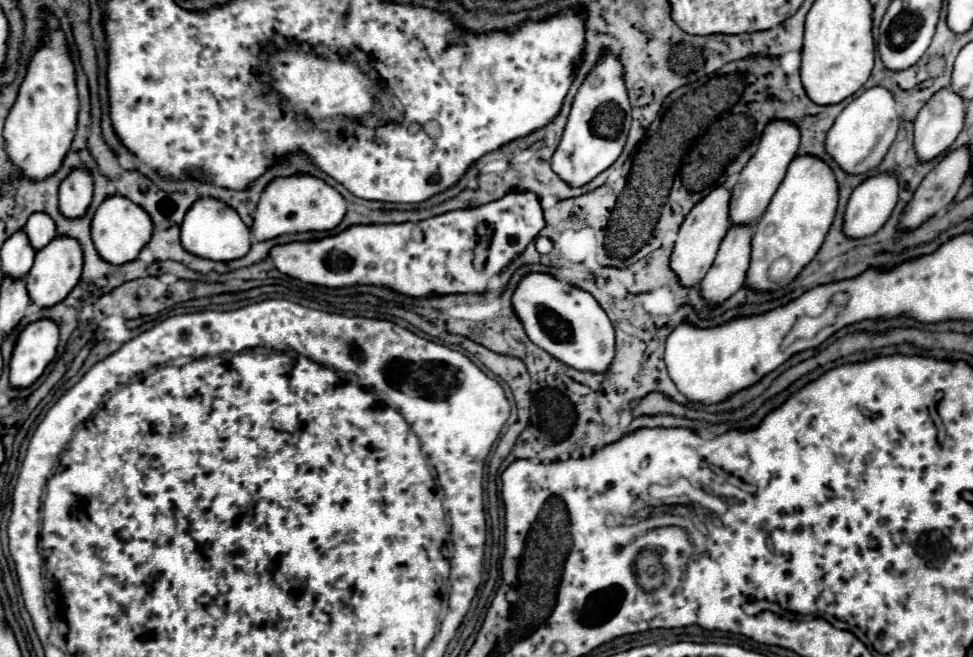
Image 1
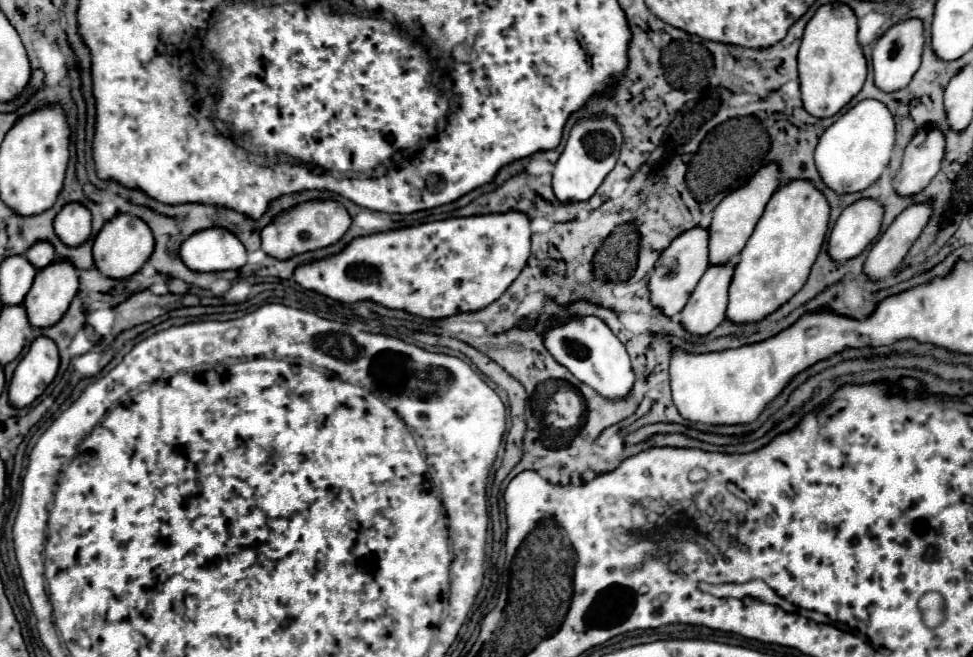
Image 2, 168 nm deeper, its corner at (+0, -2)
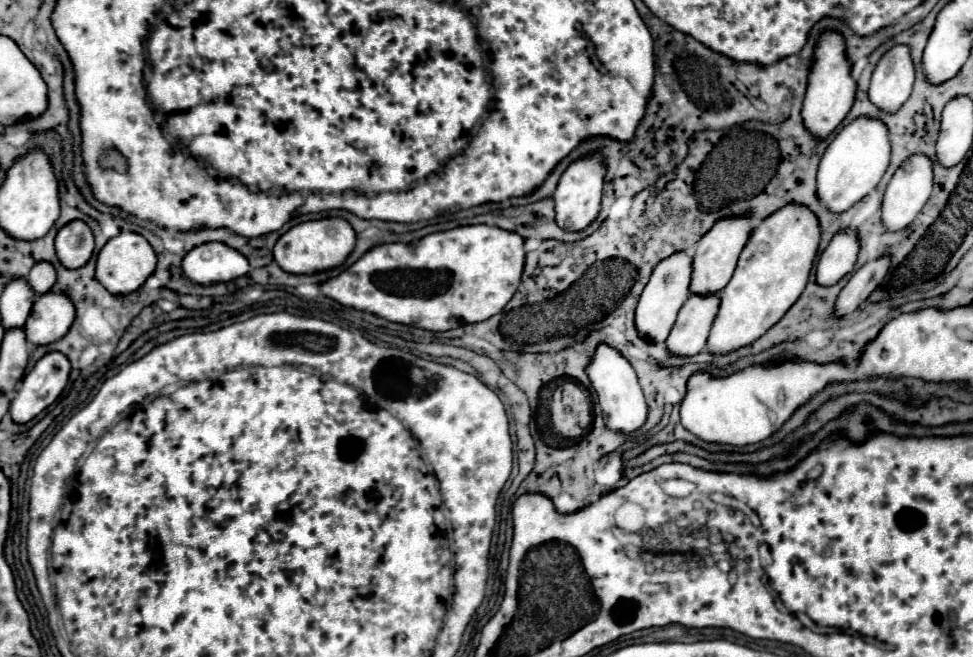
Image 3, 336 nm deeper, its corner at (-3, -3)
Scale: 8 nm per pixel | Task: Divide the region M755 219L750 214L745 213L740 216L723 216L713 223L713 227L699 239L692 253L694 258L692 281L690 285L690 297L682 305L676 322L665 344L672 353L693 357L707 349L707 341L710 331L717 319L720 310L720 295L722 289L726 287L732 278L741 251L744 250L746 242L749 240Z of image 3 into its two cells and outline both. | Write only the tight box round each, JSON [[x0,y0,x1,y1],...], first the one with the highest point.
[[691,213,755,293],[665,292,720,357]]

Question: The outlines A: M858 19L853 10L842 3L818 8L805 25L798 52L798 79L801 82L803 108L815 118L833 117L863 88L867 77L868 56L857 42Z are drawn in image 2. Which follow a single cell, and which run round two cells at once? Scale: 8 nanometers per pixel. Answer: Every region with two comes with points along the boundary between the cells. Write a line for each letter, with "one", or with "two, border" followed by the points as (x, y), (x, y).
A: one

